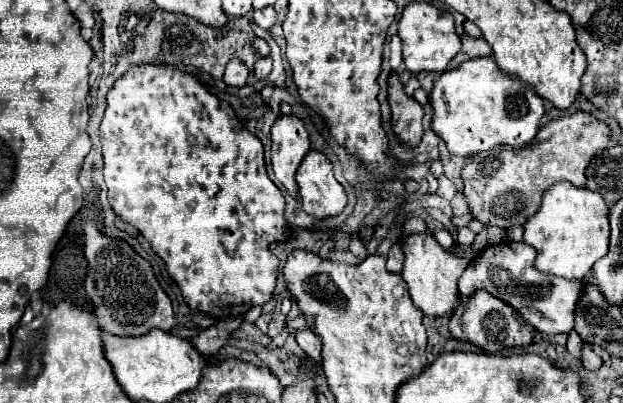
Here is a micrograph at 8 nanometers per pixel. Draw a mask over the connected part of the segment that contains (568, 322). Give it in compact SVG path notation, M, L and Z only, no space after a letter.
M505 241L499 245L491 245L485 249L459 277L459 293L463 297L471 297L475 291L485 289L493 293L501 301L509 303L523 315L527 323L531 323L541 333L569 333L575 325L575 305L579 303L579 293L583 293L583 281L559 279L555 275L543 275L533 267L535 249L527 243Z

